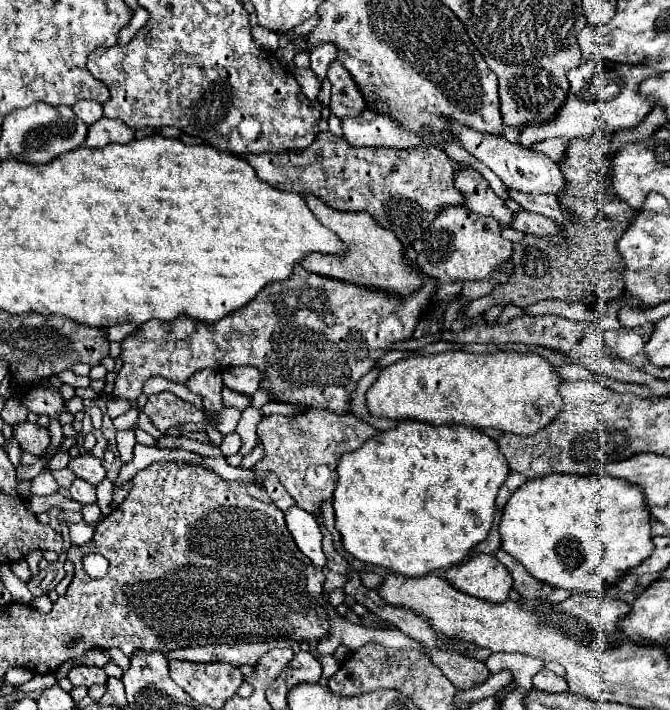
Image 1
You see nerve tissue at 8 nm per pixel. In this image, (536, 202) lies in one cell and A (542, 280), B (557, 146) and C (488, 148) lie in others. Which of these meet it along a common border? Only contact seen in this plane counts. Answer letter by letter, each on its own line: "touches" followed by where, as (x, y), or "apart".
A: touches (563, 207)
B: apart
C: touches (532, 193)

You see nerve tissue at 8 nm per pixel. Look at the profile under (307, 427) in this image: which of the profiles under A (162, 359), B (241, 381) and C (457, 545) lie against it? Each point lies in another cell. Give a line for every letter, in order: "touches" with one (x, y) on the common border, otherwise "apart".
A: touches (327, 410)
B: apart
C: touches (341, 457)

